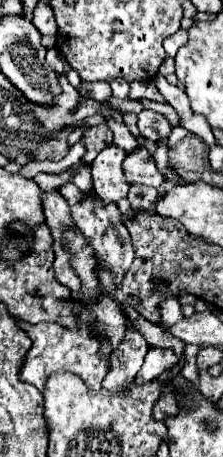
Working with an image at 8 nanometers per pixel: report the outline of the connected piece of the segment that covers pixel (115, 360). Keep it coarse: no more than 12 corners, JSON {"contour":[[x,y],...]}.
{"contour":[[137,330],[109,358],[103,388],[127,394],[149,346]]}

